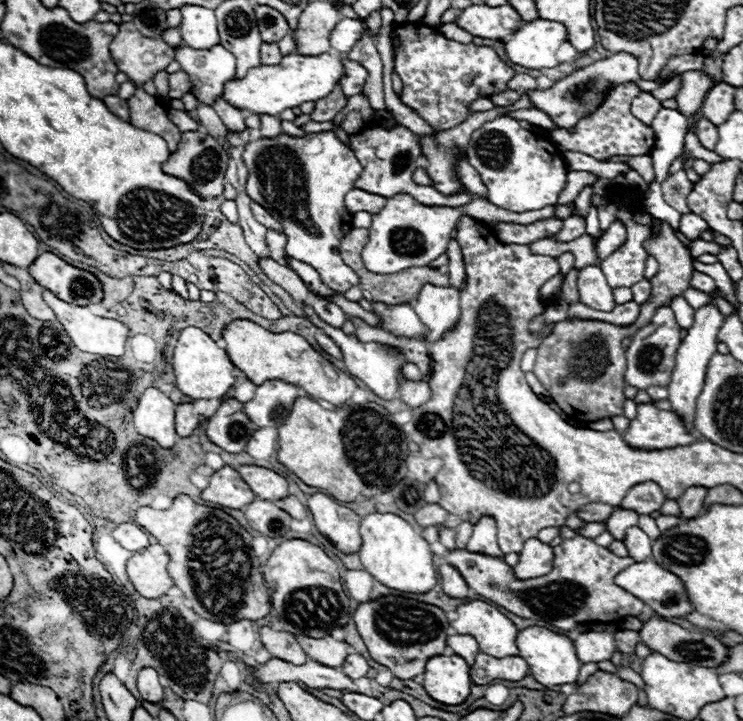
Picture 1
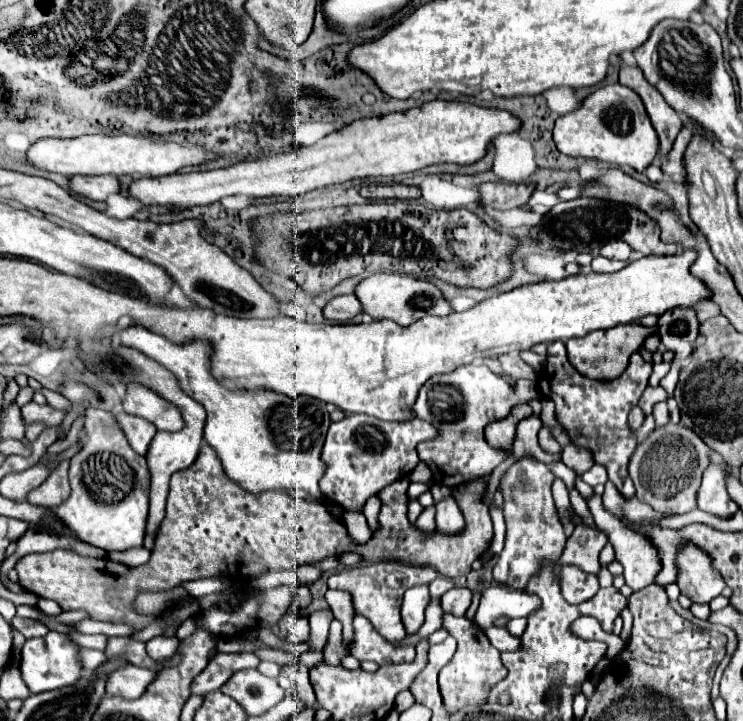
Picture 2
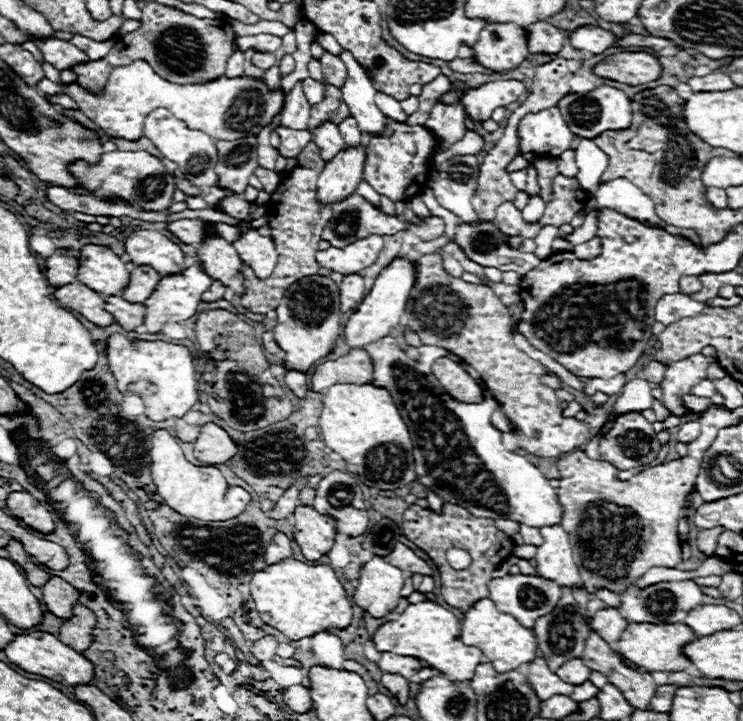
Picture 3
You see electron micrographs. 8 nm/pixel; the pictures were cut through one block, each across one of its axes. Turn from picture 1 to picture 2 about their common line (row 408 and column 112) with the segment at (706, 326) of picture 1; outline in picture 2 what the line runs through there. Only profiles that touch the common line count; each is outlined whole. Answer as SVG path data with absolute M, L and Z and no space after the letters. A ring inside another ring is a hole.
M124 666L118 668L110 674L108 684L106 684L106 694L108 696L122 696L122 698L140 698L146 688L152 684L152 680L156 680L160 672L158 668L138 668L138 666Z

